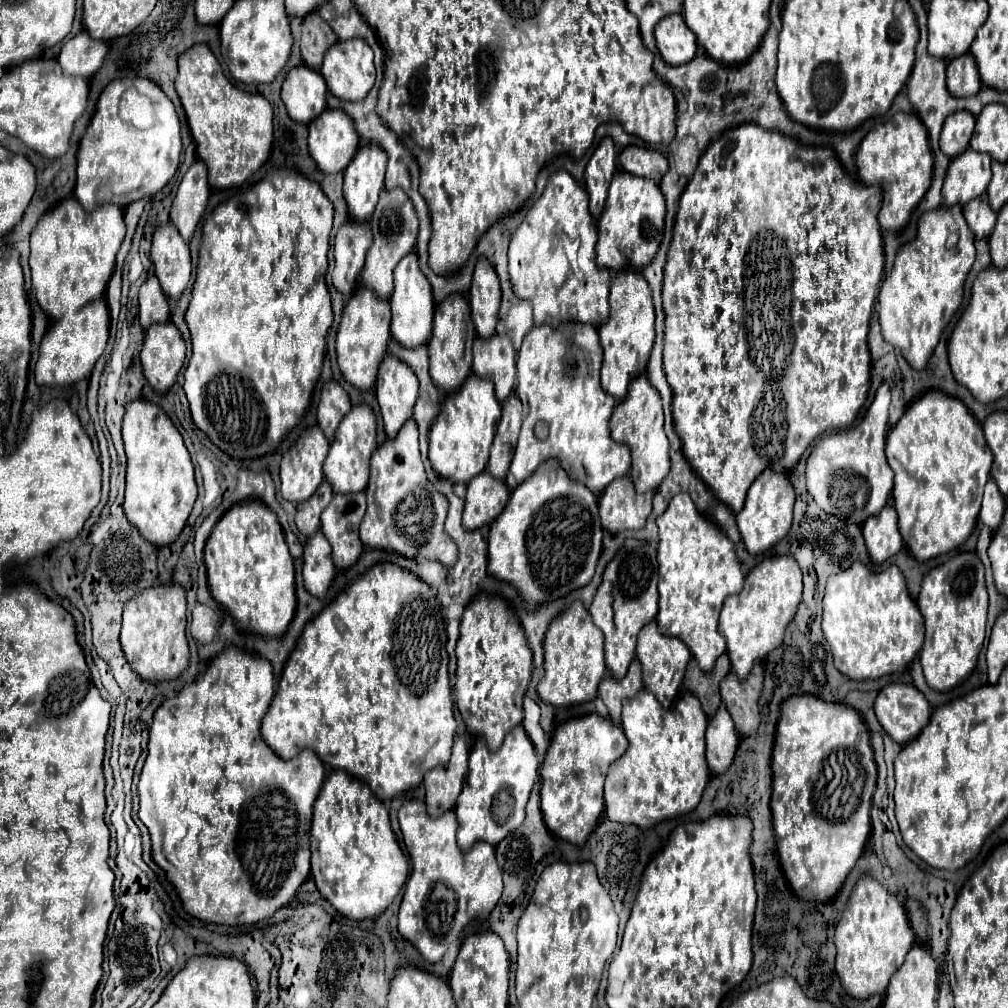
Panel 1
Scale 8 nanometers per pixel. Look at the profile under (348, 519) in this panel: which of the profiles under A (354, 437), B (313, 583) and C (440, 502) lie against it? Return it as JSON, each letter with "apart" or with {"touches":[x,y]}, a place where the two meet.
{"A":{"touches":[349,492]},"B":{"touches":[331,548]},"C":{"touches":[362,519]}}

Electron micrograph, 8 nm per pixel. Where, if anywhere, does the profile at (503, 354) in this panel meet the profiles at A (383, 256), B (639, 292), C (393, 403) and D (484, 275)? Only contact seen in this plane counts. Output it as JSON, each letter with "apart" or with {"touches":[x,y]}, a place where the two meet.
{"A":"apart","B":"apart","C":"apart","D":{"touches":[485,338]}}

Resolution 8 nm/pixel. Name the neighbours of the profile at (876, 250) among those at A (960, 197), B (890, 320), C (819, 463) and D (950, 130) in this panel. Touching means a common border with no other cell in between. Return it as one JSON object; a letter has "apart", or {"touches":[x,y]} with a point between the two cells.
{"A":"apart","B":{"touches":[878,293]},"C":{"touches":[833,432]},"D":"apart"}

